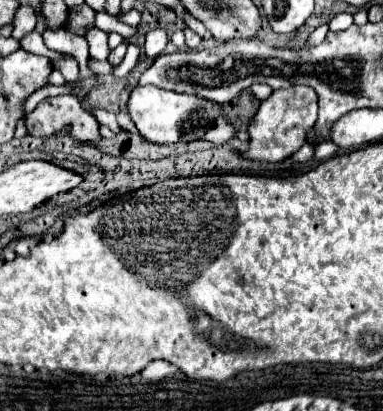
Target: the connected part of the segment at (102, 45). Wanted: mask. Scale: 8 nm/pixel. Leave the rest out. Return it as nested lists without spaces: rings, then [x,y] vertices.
[[[90,29],[88,33],[86,33],[86,41],[88,41],[88,45],[90,45],[90,57],[92,59],[100,59],[100,61],[104,61],[104,59],[108,59],[108,55],[110,55],[110,47],[108,47],[108,33],[104,33],[104,31],[100,31],[100,29]]]

